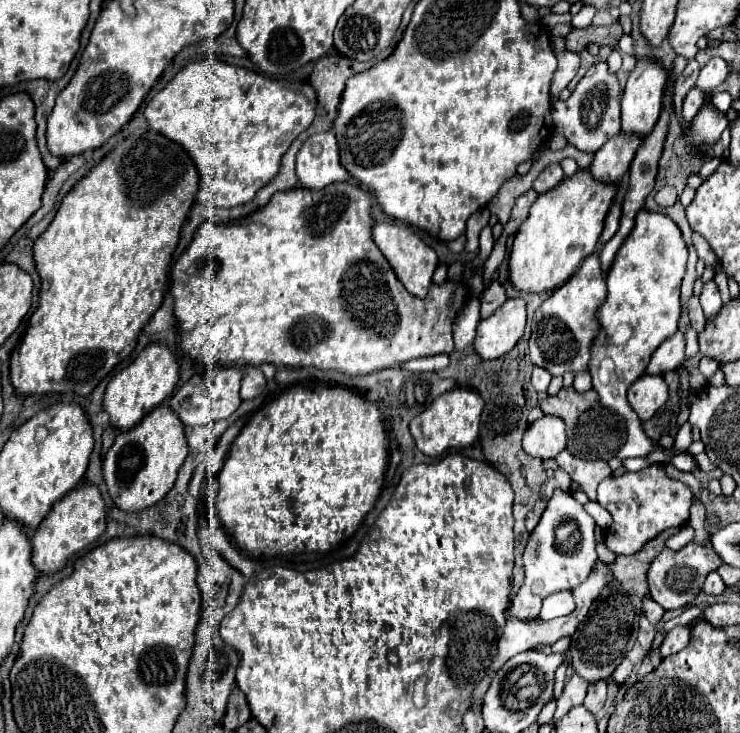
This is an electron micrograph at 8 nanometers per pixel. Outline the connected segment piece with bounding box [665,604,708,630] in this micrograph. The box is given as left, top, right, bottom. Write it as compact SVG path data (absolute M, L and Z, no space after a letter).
M708 604L687 606L685 611L681 615L673 618L673 620L669 620L669 622L665 624L665 630L671 630L677 625L684 625L689 623L690 621L695 620L707 606Z

